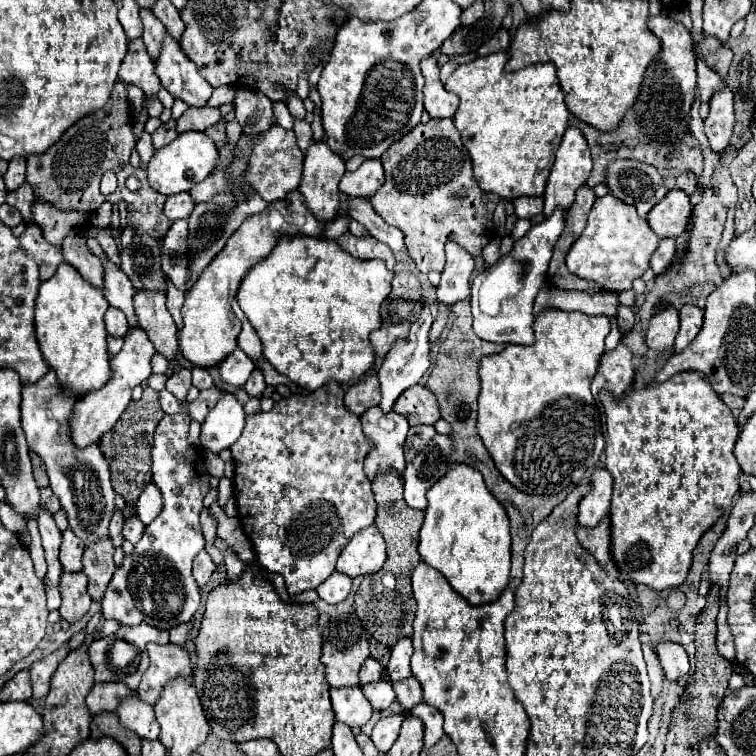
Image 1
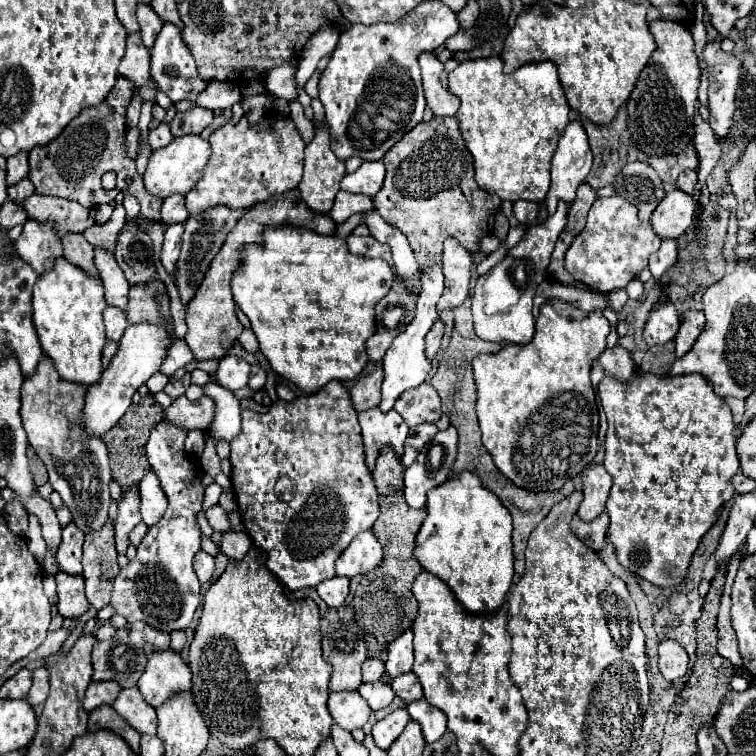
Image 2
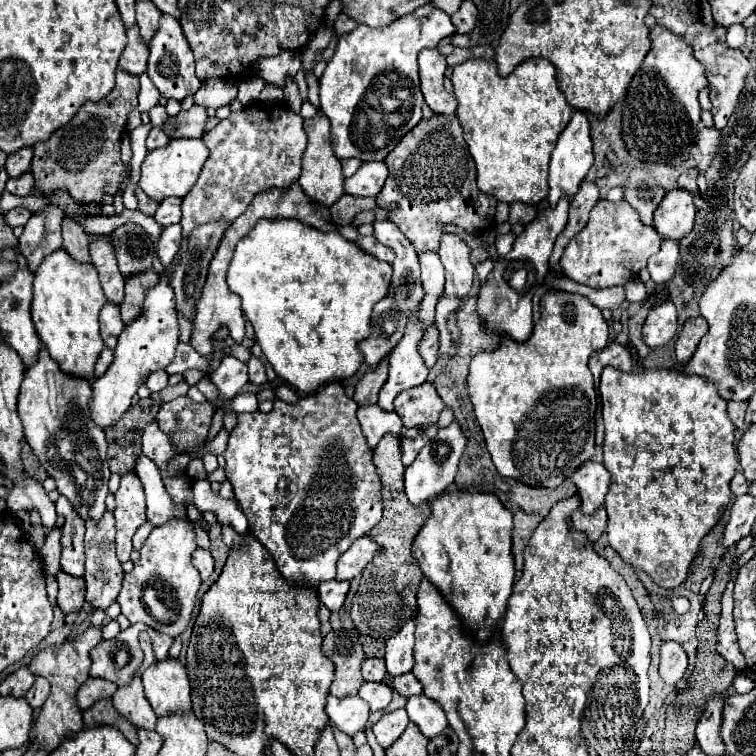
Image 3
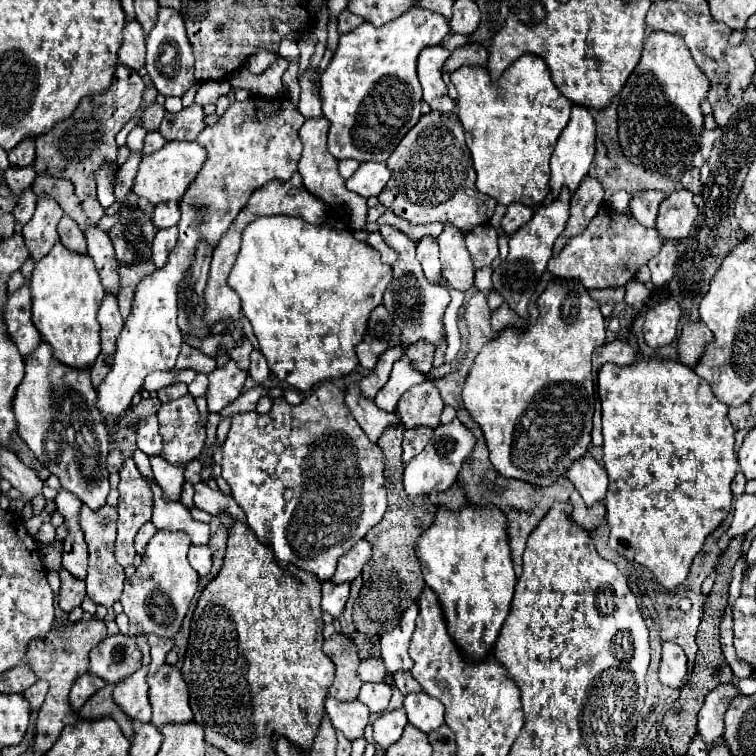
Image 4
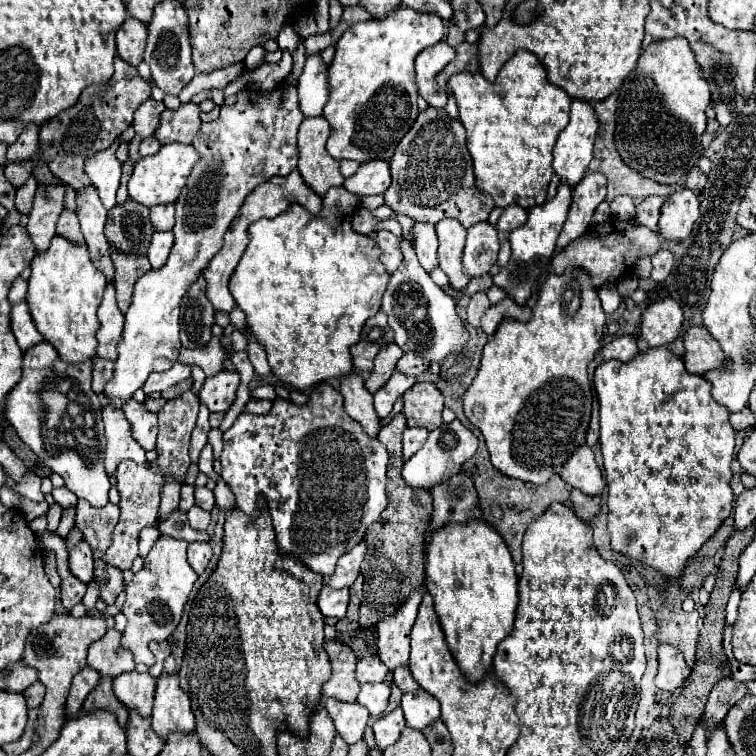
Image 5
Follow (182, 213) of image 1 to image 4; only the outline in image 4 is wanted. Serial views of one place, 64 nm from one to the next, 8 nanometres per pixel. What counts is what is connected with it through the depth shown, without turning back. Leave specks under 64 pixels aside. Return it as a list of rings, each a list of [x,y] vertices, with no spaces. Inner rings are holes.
[[[160,202],[160,204],[156,204],[156,208],[152,212],[152,222],[158,230],[176,226],[178,220],[180,220],[178,202]]]

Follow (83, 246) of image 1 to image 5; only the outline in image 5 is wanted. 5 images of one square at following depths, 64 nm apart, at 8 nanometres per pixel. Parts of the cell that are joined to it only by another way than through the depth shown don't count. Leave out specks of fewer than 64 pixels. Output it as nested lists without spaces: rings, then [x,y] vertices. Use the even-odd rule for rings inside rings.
[[[62,210],[58,224],[56,224],[56,232],[72,242],[82,242],[82,232],[80,232],[80,224],[78,224],[78,216],[72,210]]]

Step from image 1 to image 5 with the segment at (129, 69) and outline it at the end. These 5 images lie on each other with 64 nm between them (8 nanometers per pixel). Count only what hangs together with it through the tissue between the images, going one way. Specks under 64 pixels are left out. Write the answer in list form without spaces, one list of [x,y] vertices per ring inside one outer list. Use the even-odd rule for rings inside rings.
[[[126,18],[116,32],[116,52],[128,64],[136,66],[146,48],[146,24],[136,18]]]

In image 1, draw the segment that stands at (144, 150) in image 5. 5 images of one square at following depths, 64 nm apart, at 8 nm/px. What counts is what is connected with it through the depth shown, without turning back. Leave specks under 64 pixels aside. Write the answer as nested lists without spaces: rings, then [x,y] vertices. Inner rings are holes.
[[[170,120],[170,122],[162,124],[162,126],[152,134],[152,144],[154,144],[154,148],[158,150],[158,148],[164,148],[166,144],[170,144],[176,136],[178,136],[178,134],[176,134],[176,122]]]

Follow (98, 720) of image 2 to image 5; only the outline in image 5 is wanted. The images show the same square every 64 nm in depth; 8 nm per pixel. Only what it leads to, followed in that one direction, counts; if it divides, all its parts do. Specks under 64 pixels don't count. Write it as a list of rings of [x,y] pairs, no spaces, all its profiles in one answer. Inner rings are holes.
[[[102,676],[98,686],[88,694],[88,698],[84,700],[84,710],[108,710],[118,718],[118,724],[122,728],[126,728],[126,720],[128,720],[128,708],[114,696],[112,692],[112,678],[110,676]]]

